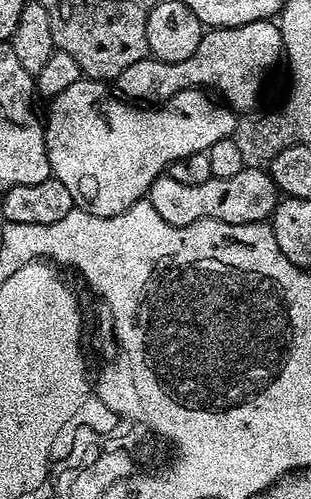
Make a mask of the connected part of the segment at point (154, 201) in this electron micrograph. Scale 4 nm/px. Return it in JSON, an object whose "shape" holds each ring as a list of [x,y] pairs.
{"shape":[[[247,166],[231,178],[213,178],[201,183],[200,186],[186,186],[180,182],[175,182],[175,178],[163,174],[150,186],[147,199],[165,222],[176,228],[186,228],[188,224],[194,224],[200,220],[218,220],[228,224],[260,224],[268,221],[277,208],[279,193],[275,182],[264,167]]]}

